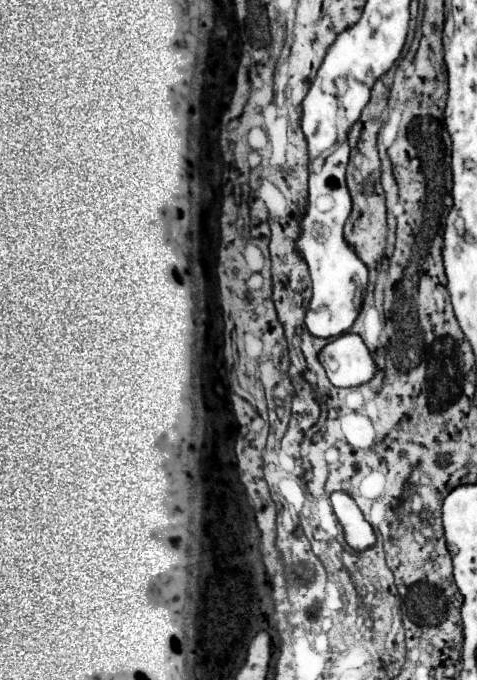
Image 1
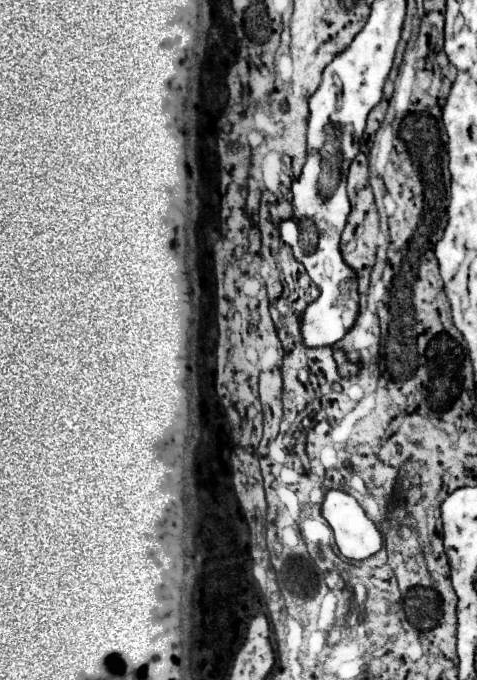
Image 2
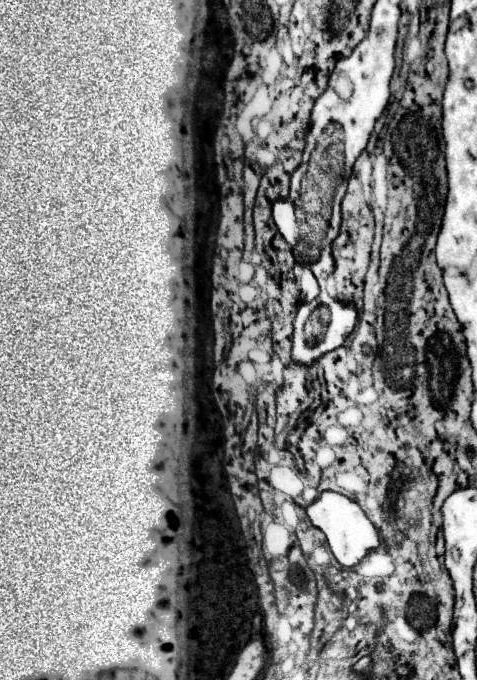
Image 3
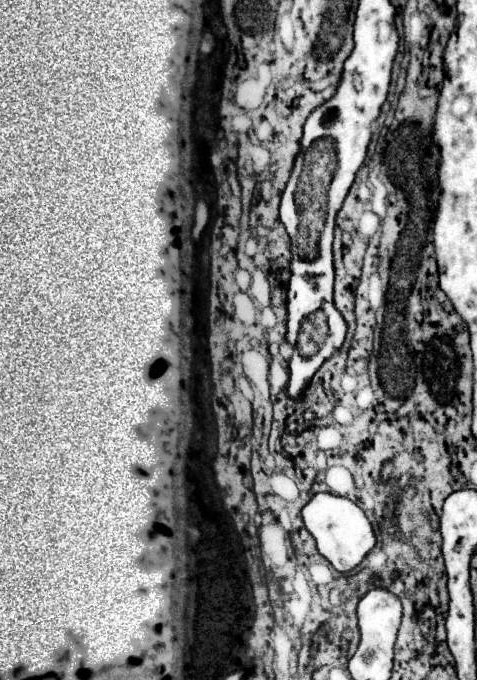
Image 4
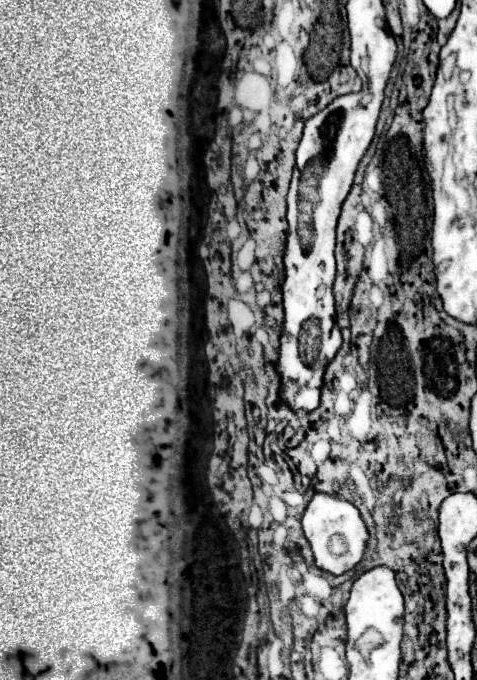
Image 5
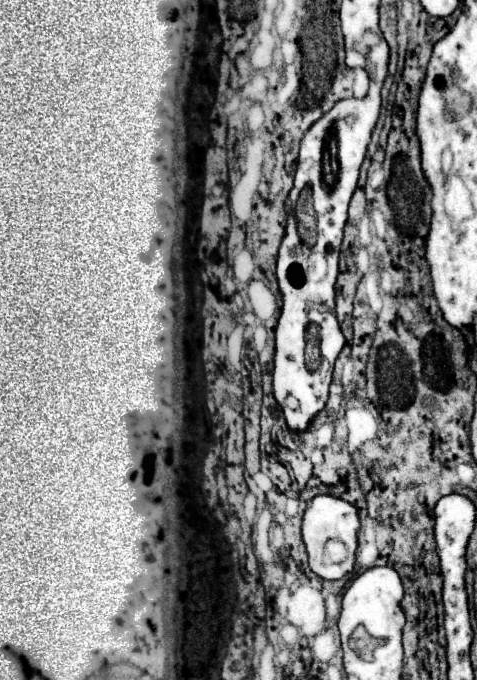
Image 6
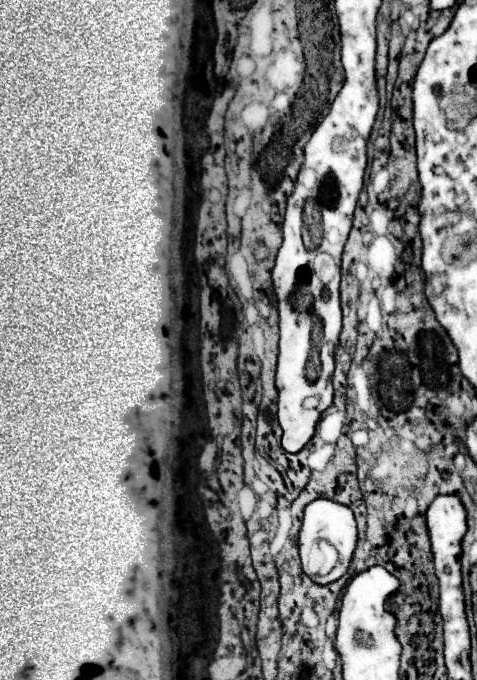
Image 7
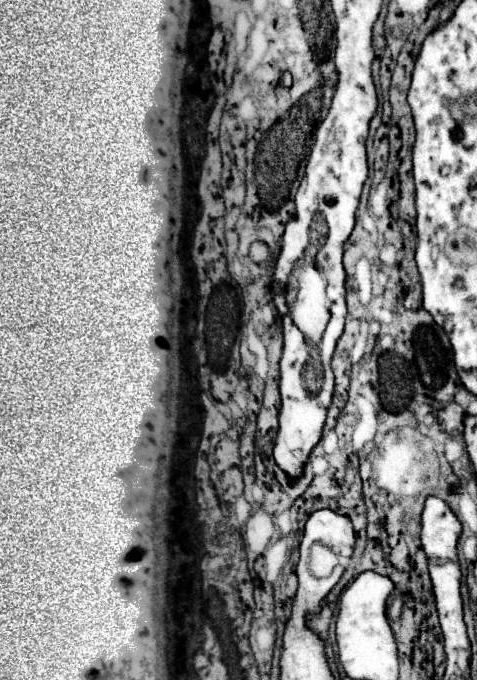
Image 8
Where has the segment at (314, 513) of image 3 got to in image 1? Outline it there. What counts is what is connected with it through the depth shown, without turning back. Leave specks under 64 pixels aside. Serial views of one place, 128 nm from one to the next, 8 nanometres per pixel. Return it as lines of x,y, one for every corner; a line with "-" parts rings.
334,492
330,496
332,500
332,508
334,514
338,516
344,534
346,534
346,542
354,548
354,550
364,550
368,546
374,544
376,534
372,530
372,526
364,520
360,508
356,506
356,502
346,494
346,492

